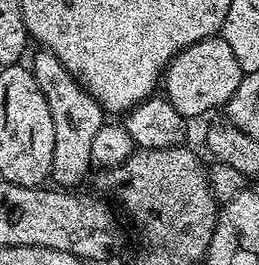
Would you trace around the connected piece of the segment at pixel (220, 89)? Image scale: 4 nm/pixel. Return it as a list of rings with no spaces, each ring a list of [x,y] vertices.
[[[216,35],[181,50],[164,69],[161,89],[167,101],[173,103],[173,107],[177,107],[183,117],[194,119],[210,109],[222,110],[233,91],[237,91],[243,75],[229,43],[225,43],[222,36]]]

